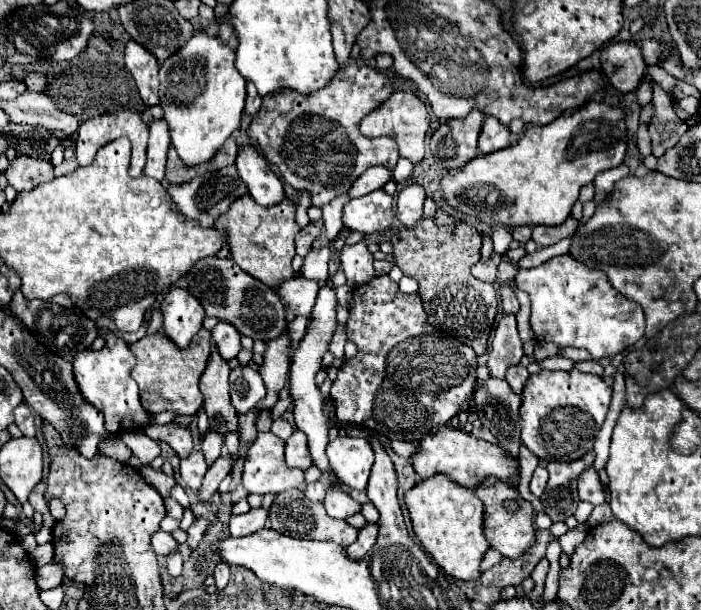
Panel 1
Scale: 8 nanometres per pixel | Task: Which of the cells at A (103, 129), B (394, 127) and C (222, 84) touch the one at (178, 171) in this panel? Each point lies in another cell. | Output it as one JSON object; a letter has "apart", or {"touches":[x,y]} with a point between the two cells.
{"A":"apart","B":"apart","C":{"touches":[179,158]}}

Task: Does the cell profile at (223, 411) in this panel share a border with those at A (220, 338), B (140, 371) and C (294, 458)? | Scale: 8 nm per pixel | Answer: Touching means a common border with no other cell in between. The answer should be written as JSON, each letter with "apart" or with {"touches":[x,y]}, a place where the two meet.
{"A":{"touches":[220,354]},"B":{"touches":[200,377]},"C":"apart"}

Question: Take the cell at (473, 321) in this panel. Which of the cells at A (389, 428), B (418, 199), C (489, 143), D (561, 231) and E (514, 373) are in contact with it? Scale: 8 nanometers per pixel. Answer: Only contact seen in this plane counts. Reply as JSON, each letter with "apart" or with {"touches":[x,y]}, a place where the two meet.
{"A":{"touches":[441,330]},"B":{"touches":[414,225]},"C":"apart","D":"apart","E":"apart"}

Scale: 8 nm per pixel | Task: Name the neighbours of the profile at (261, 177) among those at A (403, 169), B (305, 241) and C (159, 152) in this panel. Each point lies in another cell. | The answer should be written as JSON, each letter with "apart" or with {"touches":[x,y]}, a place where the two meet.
{"A":"apart","B":"apart","C":"apart"}

